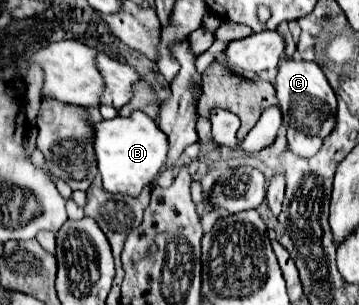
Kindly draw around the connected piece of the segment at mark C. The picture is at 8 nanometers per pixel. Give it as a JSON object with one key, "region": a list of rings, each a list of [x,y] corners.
{"region":[[[282,59],[276,79],[276,93],[286,123],[288,149],[300,157],[312,157],[320,151],[326,135],[336,127],[336,93],[330,87],[322,67],[318,63],[296,63],[294,59]]]}

